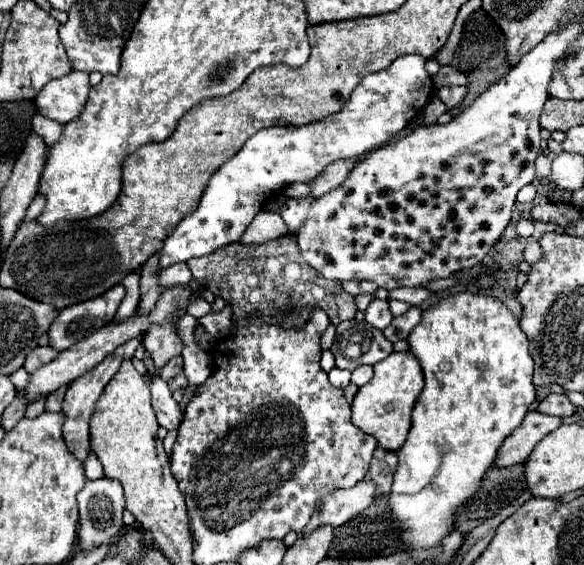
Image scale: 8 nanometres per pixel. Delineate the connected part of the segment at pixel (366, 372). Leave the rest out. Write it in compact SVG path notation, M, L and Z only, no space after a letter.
M363 365L361 369L355 369L355 371L351 373L351 383L355 383L355 385L363 387L371 377L373 377L373 367Z

